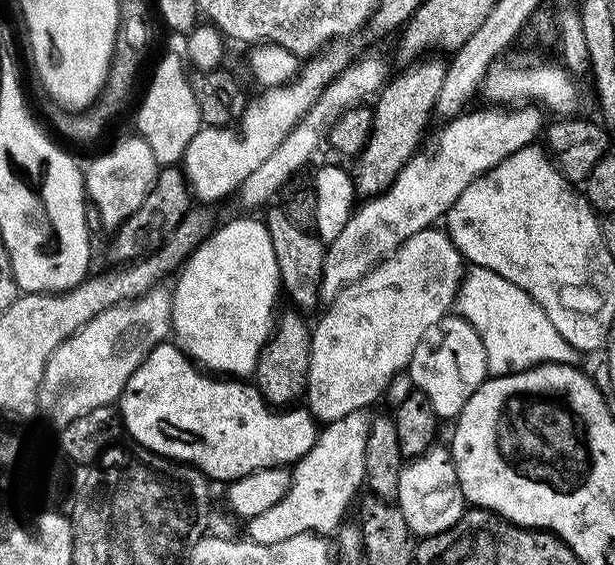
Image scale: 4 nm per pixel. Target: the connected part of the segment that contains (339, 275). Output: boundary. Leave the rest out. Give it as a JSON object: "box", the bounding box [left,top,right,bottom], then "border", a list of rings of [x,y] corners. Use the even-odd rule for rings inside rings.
{"box":[322,104,544,299],"border":[[[537,104],[485,108],[472,113],[463,111],[449,118],[427,153],[415,153],[383,193],[363,200],[355,208],[344,231],[340,231],[340,235],[326,245],[322,272],[323,298],[332,299],[341,289],[359,281],[369,269],[385,261],[409,237],[416,235],[416,231],[429,229],[441,222],[456,199],[460,199],[468,183],[496,167],[496,163],[508,159],[508,155],[539,140],[544,129],[544,113]]]}

